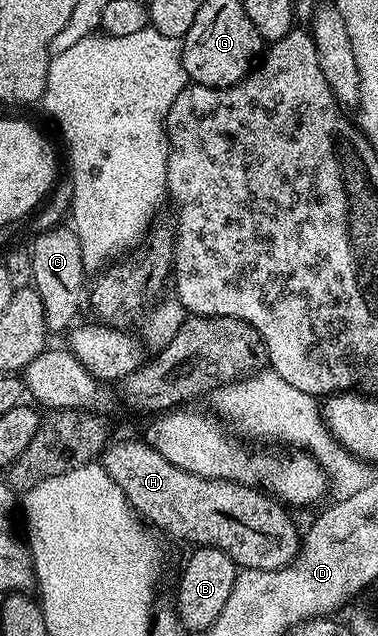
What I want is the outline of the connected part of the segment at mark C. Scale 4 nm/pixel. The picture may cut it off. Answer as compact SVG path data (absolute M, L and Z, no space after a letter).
M73 226L50 227L35 237L34 244L29 244L28 250L32 257L32 286L40 293L40 301L44 301L46 330L50 333L65 332L79 318L78 310L84 307L84 288L88 283L80 237Z

